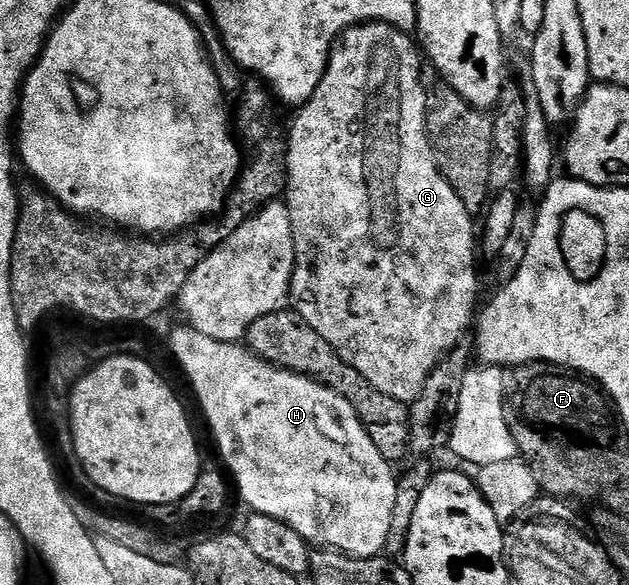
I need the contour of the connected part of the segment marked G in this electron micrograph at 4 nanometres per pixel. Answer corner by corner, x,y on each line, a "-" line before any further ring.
370,22
367,24
354,24
348,28
340,37
339,43
336,45
335,51
330,55
329,67
325,69
325,77
321,80
319,86
315,90
315,94
309,99
298,112
297,121
293,124
293,130
289,132
289,172
288,172
288,187
287,187
287,203
290,208
293,225
296,228
296,243
299,245
297,254
297,267
293,275
292,284
292,299
294,301
301,300
305,295
309,295
309,300
313,303
313,316
311,315
311,323
316,328
317,333
327,341
330,346
337,351
346,362
355,370
359,370
359,374
363,374
363,378
367,378
367,382
371,382
371,386
375,386
383,394
387,394
391,398
402,402
412,402
421,395
428,384
430,376
437,368
438,364
462,343
461,340
465,336
465,331
469,328
469,323
474,323
475,313
477,308
477,248
479,252
479,228
473,225
475,220
474,213
470,212
469,208
459,198
459,194
451,186
451,182
445,177
441,170
440,163
436,152
433,151
433,141
429,138
429,102
430,97
425,96
425,84
421,81
421,56
419,44
412,40
408,31
402,30
392,24
382,24
380,22

